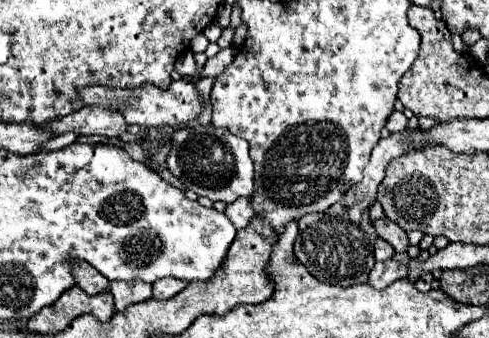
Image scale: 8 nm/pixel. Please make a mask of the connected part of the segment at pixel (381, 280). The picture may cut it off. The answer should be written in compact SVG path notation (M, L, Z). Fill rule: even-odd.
M389 259L383 263L375 263L375 267L369 273L369 285L373 289L385 289L387 285L391 285L397 279L403 279L407 275L407 267Z

